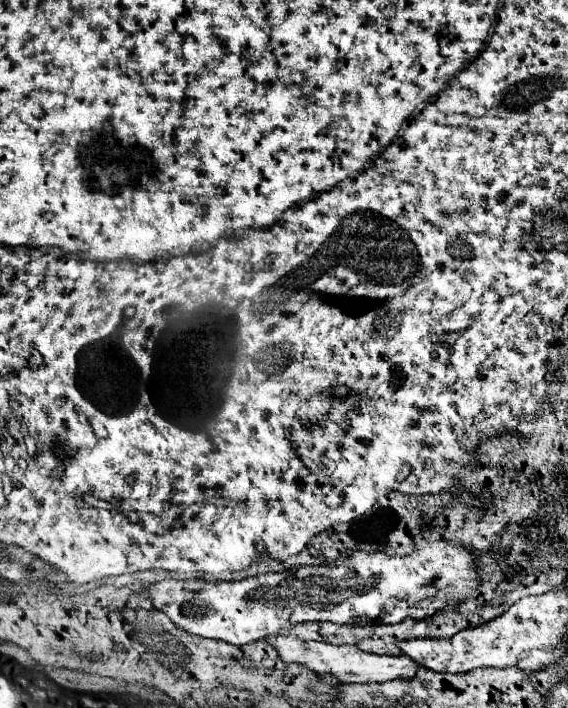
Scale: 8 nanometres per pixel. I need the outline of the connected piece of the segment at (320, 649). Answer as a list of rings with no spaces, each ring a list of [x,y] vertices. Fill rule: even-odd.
[[[281,635],[267,637],[267,641],[279,651],[279,657],[285,663],[299,663],[299,665],[309,667],[315,673],[333,673],[341,683],[383,683],[383,681],[395,681],[395,679],[409,681],[421,669],[421,665],[413,663],[413,659],[409,659],[407,655],[399,655],[399,657],[375,655],[375,653],[365,653],[353,645],[301,641],[301,639],[293,639],[293,637],[281,637]]]

